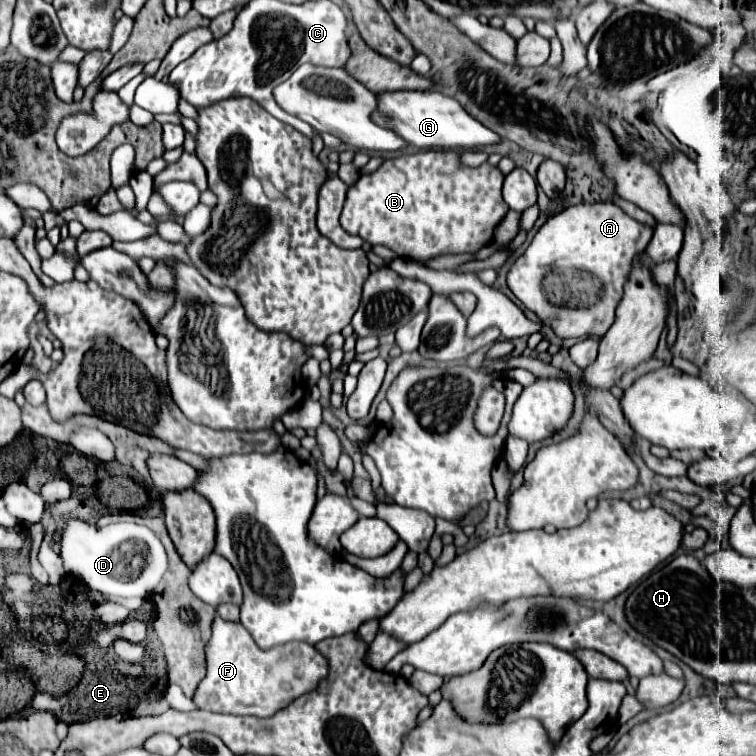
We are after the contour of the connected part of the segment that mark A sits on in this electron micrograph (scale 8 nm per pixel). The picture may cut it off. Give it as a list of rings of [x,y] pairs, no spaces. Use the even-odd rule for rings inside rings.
[[[593,202],[591,206],[579,204],[569,206],[567,210],[551,216],[535,234],[527,252],[519,256],[507,276],[511,292],[539,316],[559,338],[577,338],[577,336],[605,336],[615,318],[615,306],[623,298],[623,284],[627,280],[631,260],[637,252],[643,252],[653,236],[653,226],[641,224],[629,218],[621,208],[611,202]],[[551,268],[581,268],[589,270],[603,280],[601,300],[593,308],[585,310],[559,310],[553,306],[541,292],[541,280]]]

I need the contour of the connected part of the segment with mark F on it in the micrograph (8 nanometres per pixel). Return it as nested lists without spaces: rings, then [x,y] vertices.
[[[216,614],[213,624],[211,624],[211,638],[207,642],[207,674],[197,686],[193,694],[193,702],[197,710],[209,710],[209,712],[221,712],[221,714],[239,714],[239,716],[259,716],[267,718],[273,716],[277,710],[285,708],[291,704],[295,698],[311,692],[321,678],[327,676],[329,666],[327,660],[311,646],[305,642],[287,642],[283,646],[273,646],[271,650],[261,650],[251,634],[243,628],[239,622],[227,622]]]

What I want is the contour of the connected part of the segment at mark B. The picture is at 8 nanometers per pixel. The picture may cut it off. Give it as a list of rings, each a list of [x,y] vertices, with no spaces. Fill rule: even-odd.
[[[425,150],[385,160],[375,172],[363,174],[347,192],[341,212],[341,226],[347,234],[359,236],[369,244],[381,244],[401,258],[425,262],[443,254],[477,254],[493,242],[495,228],[509,206],[501,196],[503,172],[497,166],[481,164],[477,168],[461,164],[459,150]]]

